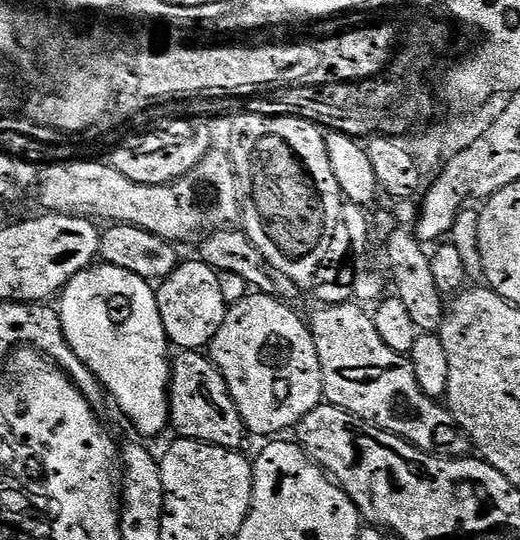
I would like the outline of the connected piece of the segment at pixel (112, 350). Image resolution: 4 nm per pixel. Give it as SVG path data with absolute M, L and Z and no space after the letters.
M97 263L79 271L79 275L75 275L65 284L59 294L60 301L59 312L67 343L99 379L112 404L114 401L121 408L122 415L145 437L157 437L164 429L168 430L171 342L159 315L154 286L123 267Z

